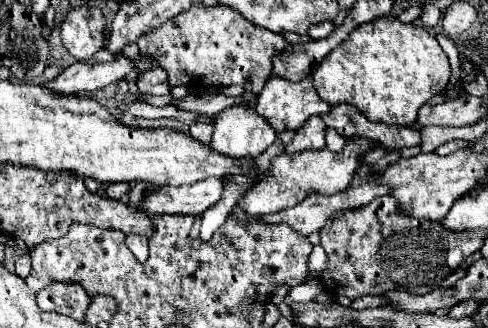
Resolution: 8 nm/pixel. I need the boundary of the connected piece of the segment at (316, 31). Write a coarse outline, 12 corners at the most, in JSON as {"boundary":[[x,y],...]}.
{"boundary":[[333,21],[311,25],[307,33],[313,39],[325,39],[335,31]]}

